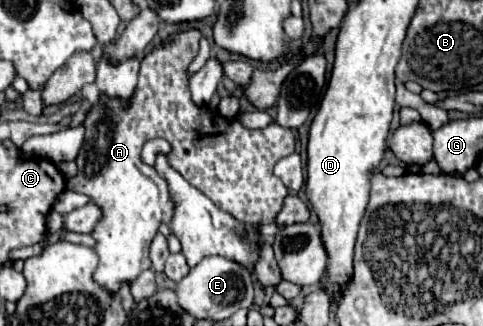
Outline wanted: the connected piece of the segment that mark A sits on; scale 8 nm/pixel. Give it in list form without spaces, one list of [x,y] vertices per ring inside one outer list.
[[[189,28],[167,36],[161,46],[153,48],[141,60],[139,82],[131,98],[119,100],[101,94],[97,108],[91,106],[85,116],[83,122],[85,142],[75,160],[79,172],[75,178],[67,180],[67,188],[91,196],[91,200],[103,208],[103,220],[93,230],[93,238],[97,240],[95,250],[99,256],[99,266],[93,278],[109,292],[117,292],[121,282],[133,282],[143,270],[151,268],[149,260],[151,240],[155,238],[159,224],[161,222],[169,224],[173,218],[175,202],[169,196],[167,180],[163,180],[163,176],[159,176],[159,172],[155,172],[153,166],[147,166],[141,160],[141,148],[151,138],[165,138],[167,142],[171,142],[171,152],[167,154],[171,168],[175,168],[191,186],[201,190],[209,200],[213,200],[221,210],[229,212],[237,220],[247,224],[273,224],[275,216],[283,208],[287,188],[273,174],[273,166],[277,164],[277,160],[289,156],[295,150],[295,134],[291,132],[291,128],[283,128],[275,122],[271,122],[267,128],[251,130],[243,126],[239,116],[225,118],[217,110],[211,110],[209,106],[195,104],[189,92],[187,68],[199,52],[199,40],[201,40],[199,28]]]

